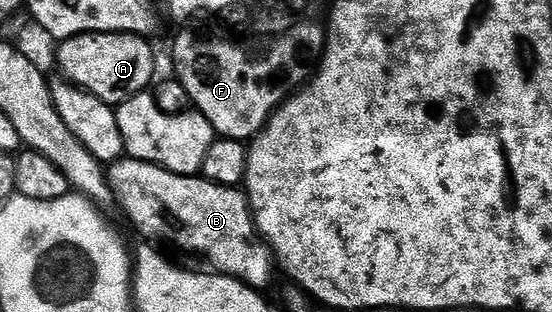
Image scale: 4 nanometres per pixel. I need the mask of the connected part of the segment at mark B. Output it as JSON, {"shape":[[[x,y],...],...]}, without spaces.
{"shape":[[[127,156],[109,163],[108,181],[116,206],[140,233],[150,238],[170,234],[180,249],[207,258],[217,273],[238,278],[247,286],[263,288],[276,275],[272,251],[254,227],[250,203],[241,189],[221,186],[205,176],[174,174],[164,166]]]}

